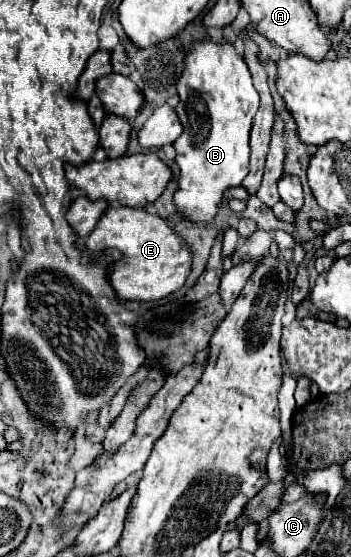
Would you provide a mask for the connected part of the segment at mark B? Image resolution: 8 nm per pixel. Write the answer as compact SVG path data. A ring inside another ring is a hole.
M212 40L192 44L192 50L184 60L184 74L180 76L176 88L180 96L180 104L176 108L178 116L168 104L154 110L138 132L138 144L142 148L162 148L166 144L174 144L174 162L180 168L174 206L178 214L190 222L212 222L224 200L224 192L242 186L242 180L248 174L248 142L252 120L260 104L258 92L252 86L246 62L238 56L234 46L226 42L214 44Z

